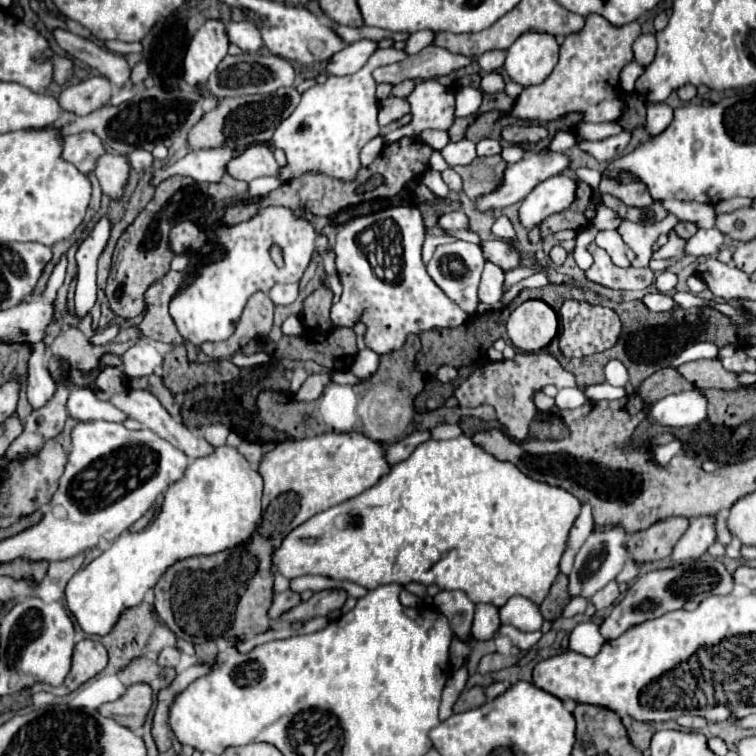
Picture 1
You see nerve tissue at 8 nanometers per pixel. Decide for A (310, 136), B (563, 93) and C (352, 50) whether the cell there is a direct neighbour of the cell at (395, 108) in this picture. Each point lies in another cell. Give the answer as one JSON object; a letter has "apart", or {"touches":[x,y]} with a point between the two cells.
{"A":{"touches":[377,115]},"B":"apart","C":"apart"}

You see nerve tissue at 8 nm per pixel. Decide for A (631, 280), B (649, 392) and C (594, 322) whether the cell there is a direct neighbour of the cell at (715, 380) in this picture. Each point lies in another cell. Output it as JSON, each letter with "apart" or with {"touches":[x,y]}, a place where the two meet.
{"A":"apart","B":{"touches":[683,375]},"C":"apart"}

